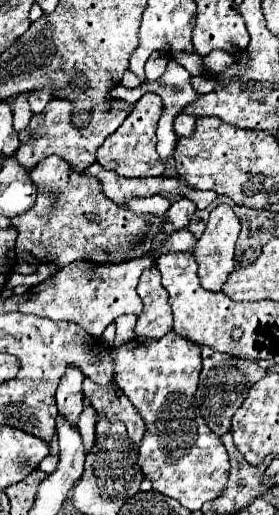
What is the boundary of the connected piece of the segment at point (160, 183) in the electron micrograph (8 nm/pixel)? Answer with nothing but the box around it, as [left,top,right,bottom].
[86,162,218,208]

